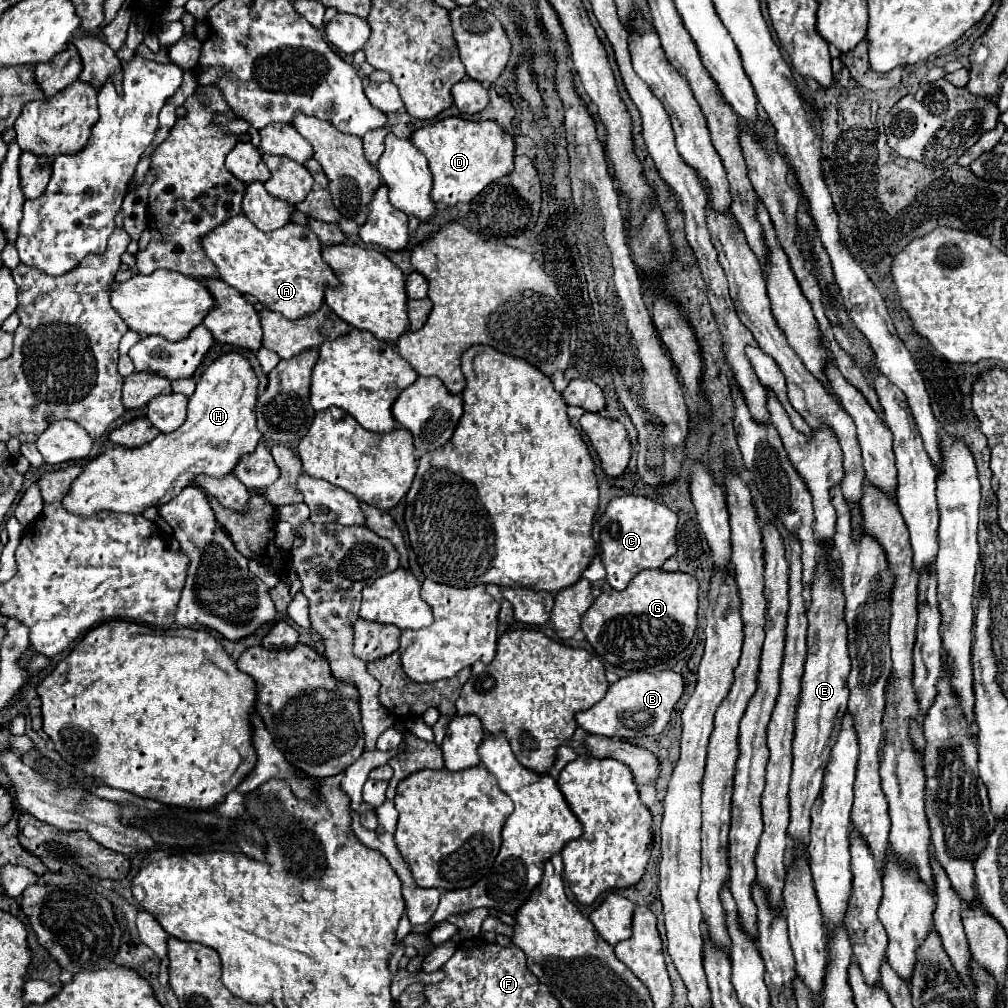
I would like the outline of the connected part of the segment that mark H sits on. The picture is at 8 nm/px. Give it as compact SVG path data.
M231 351L221 355L201 375L187 405L187 419L177 431L163 433L137 449L107 449L89 461L73 481L71 493L63 499L65 509L75 515L95 515L105 509L115 513L143 513L147 507L175 499L185 487L195 483L197 475L221 479L233 473L239 459L253 453L261 439L255 425L257 385L257 375L241 353Z

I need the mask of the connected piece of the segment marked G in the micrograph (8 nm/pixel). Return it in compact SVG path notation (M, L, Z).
M647 569L633 577L625 591L603 591L583 615L583 633L599 657L627 671L653 669L679 655L697 629L699 583L687 573Z

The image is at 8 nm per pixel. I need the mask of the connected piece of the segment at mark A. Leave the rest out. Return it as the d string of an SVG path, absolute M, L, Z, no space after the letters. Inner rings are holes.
M237 215L205 235L203 247L227 285L257 297L265 309L281 313L291 321L313 315L323 305L325 291L341 285L321 257L321 241L305 225L287 223L277 231L263 233L245 215Z

